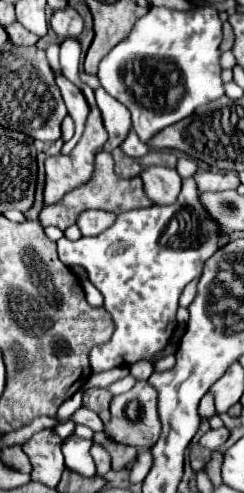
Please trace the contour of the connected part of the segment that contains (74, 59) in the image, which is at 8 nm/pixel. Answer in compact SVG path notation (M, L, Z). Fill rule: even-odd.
M64 39L60 43L60 63L62 63L64 77L68 77L68 81L72 81L84 93L90 105L96 105L94 89L80 79L80 43L76 39Z

